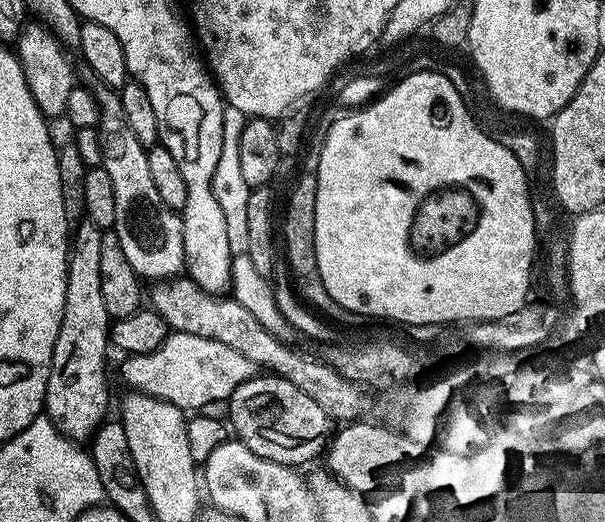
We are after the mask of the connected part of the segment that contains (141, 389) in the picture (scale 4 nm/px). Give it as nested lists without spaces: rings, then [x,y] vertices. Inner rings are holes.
[[[187,332],[166,333],[163,342],[151,352],[131,354],[124,361],[121,378],[129,385],[130,391],[170,402],[184,412],[200,411],[211,400],[228,399],[238,384],[254,377],[259,370],[251,360],[239,356],[235,348]]]

